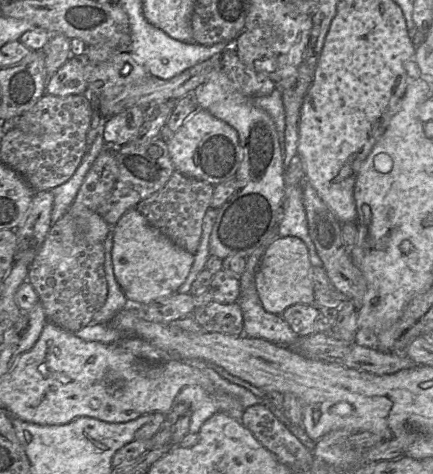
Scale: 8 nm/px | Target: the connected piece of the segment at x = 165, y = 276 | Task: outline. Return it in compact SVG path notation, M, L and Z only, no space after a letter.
M136 208L126 212L112 230L114 274L129 304L149 304L177 292L191 270L193 254L153 227Z

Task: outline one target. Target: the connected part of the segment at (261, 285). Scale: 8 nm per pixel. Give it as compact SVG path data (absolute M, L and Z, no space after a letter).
M294 236L276 238L262 257L255 275L255 286L265 311L281 315L295 304L315 305L311 279L312 264L305 243Z

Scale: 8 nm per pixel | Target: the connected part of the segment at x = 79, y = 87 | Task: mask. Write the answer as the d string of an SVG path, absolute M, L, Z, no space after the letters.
M70 57L46 83L46 94L53 96L87 94L87 90L84 57Z

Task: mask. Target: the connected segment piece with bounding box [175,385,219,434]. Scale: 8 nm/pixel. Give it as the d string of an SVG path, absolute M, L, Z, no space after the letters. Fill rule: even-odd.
M185 386L178 393L175 404L183 403L191 410L189 433L198 433L203 423L219 412L213 398L200 386Z

